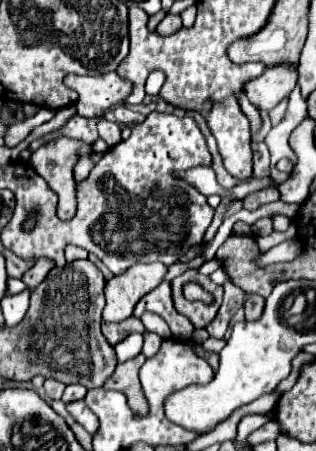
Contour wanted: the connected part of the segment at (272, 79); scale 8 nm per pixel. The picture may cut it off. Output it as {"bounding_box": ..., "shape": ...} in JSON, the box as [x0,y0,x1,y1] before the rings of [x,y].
{"bounding_box":[245,66,297,110],"shape":[[[273,66],[245,84],[245,94],[259,110],[273,110],[297,86],[297,66]]]}

